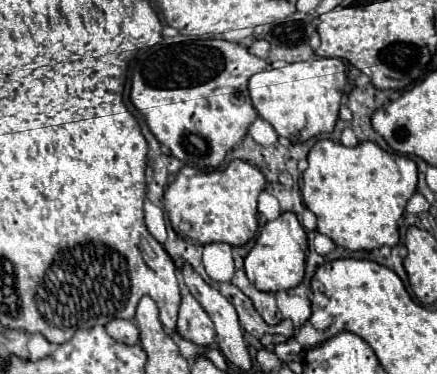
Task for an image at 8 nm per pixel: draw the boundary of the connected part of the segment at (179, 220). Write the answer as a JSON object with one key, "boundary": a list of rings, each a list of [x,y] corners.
{"boundary":[[[233,160],[225,170],[213,172],[183,166],[165,190],[163,208],[173,230],[181,238],[187,236],[199,244],[225,242],[231,246],[243,246],[257,234],[257,196],[265,184],[267,180],[263,172],[245,160]]]}

